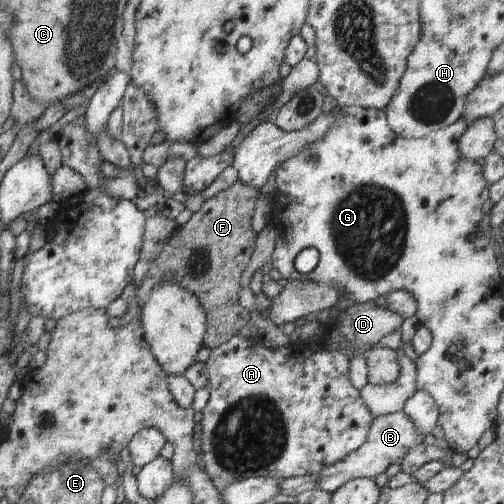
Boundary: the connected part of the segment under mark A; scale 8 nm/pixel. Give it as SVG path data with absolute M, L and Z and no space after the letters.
M234 335L228 342L213 348L210 358L205 362L208 368L208 386L209 400L202 412L202 461L204 462L204 472L210 476L212 484L216 490L222 492L228 483L238 482L250 477L287 479L292 477L301 477L304 475L318 474L322 468L332 466L340 460L344 460L348 454L358 450L364 442L368 432L370 432L370 423L373 416L368 410L365 402L362 400L359 390L356 390L349 379L349 356L342 354L335 348L326 350L313 350L311 347L300 346L295 343L282 346L280 348L266 348L262 343L254 344L252 340Z

